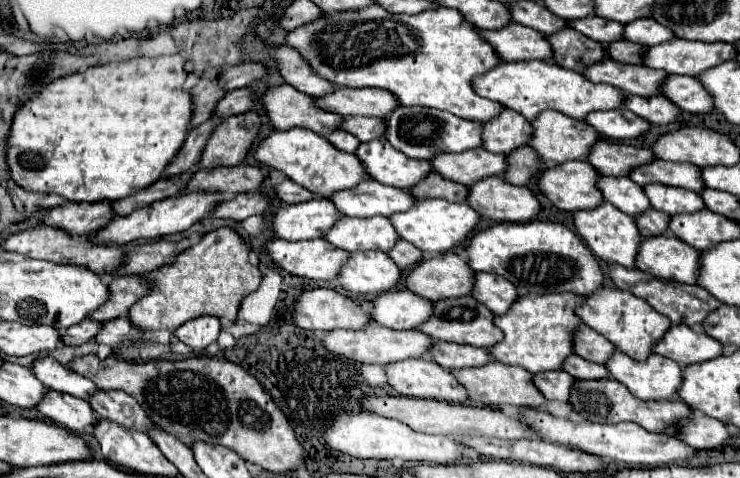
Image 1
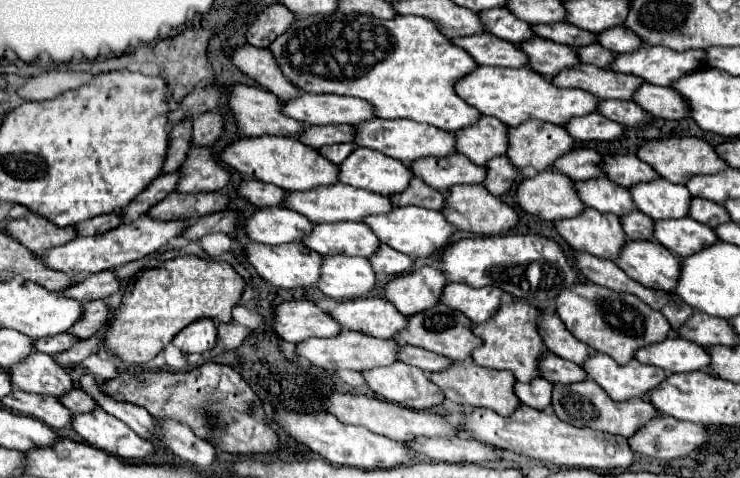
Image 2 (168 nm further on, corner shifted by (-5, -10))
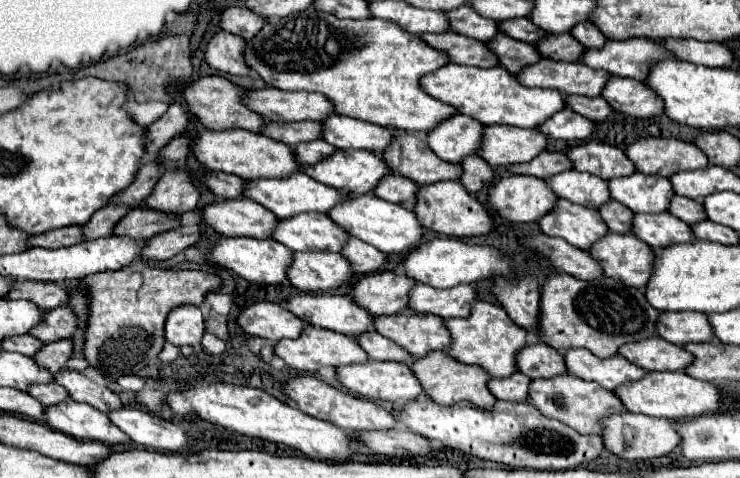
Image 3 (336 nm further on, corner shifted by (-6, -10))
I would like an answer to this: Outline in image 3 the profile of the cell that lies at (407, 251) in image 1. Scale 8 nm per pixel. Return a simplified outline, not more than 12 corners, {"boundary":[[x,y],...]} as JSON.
{"boundary":[[348,240],[342,256],[356,274],[384,266],[384,254],[362,240]]}

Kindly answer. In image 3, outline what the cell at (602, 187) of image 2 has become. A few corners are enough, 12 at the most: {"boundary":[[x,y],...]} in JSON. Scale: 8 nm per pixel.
{"boundary":[[568,170],[548,178],[558,198],[588,208],[610,200],[608,184]]}

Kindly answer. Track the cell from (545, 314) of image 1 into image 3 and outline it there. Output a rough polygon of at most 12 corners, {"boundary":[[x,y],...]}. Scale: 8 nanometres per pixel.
{"boundary":[[500,304],[444,320],[444,350],[492,378],[516,372],[526,344]]}

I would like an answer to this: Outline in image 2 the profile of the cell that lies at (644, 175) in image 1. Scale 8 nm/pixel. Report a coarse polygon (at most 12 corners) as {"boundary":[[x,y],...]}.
{"boundary":[[605,156],[609,180],[623,188],[659,178],[637,156]]}

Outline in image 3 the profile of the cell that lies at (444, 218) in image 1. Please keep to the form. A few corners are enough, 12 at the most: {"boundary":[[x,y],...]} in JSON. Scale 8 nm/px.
{"boundary":[[372,192],[326,216],[380,252],[408,252],[424,228]]}

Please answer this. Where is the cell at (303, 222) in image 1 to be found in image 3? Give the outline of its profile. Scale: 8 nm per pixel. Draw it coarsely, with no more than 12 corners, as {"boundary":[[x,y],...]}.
{"boundary":[[248,198],[204,206],[220,236],[268,238],[276,216]]}

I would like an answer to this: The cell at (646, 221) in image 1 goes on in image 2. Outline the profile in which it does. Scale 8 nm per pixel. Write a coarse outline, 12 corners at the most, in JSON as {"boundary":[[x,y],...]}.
{"boundary":[[639,210],[623,216],[629,240],[651,240],[653,220]]}

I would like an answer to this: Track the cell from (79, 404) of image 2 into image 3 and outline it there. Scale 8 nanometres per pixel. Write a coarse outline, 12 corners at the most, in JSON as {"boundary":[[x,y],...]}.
{"boundary":[[56,382],[32,384],[26,392],[46,406],[68,398]]}

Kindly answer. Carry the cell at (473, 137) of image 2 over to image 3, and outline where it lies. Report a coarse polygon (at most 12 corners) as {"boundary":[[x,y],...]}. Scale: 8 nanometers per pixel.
{"boundary":[[454,114],[428,132],[436,156],[476,154],[484,126]]}

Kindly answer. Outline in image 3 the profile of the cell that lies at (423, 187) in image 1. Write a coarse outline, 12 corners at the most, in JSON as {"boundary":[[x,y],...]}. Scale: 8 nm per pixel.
{"boundary":[[392,174],[376,186],[382,200],[414,210],[416,184]]}

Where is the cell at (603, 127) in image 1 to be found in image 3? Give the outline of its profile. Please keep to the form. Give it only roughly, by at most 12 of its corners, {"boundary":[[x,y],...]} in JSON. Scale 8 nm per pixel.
{"boundary":[[562,108],[536,126],[556,140],[586,140],[594,122]]}

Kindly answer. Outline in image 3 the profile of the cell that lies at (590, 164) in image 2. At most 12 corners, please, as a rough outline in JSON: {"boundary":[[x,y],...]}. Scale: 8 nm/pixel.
{"boundary":[[540,152],[526,164],[508,166],[512,174],[550,178],[572,164],[562,152]]}

